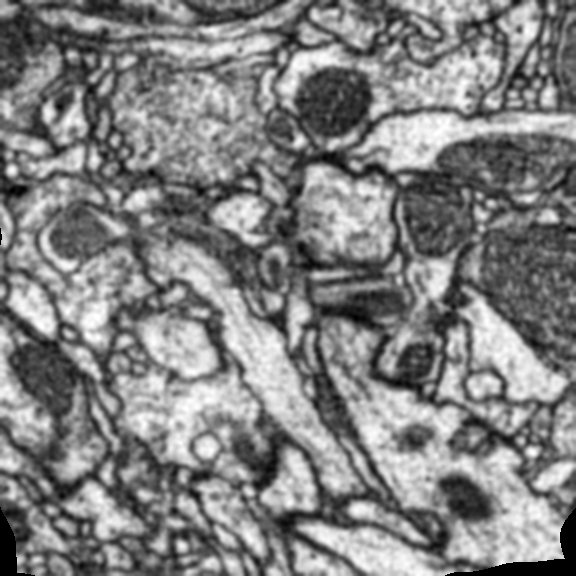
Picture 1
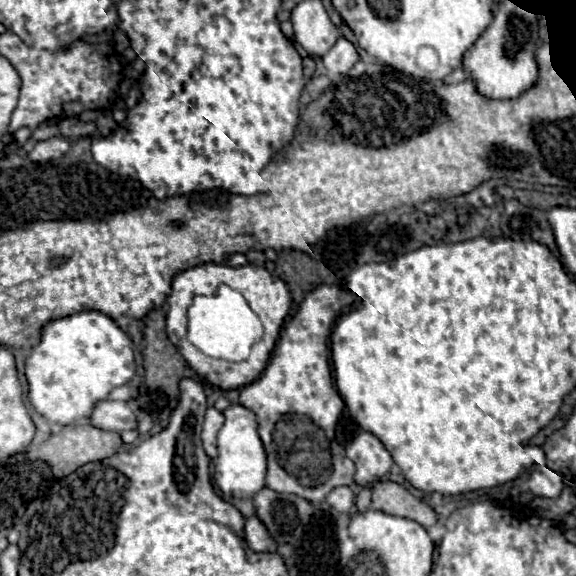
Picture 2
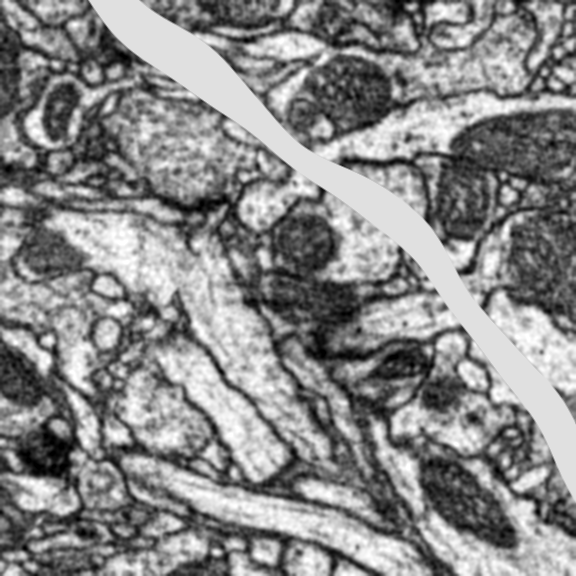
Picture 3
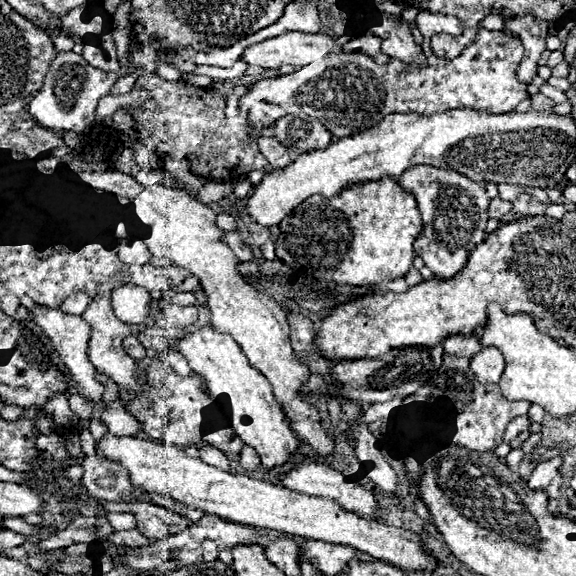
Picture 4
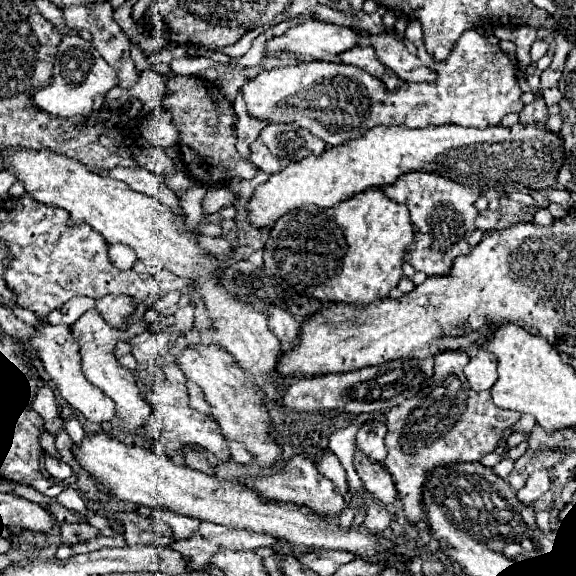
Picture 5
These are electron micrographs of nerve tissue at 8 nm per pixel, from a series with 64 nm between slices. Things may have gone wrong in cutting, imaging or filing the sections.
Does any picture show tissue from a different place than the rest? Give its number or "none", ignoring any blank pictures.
2

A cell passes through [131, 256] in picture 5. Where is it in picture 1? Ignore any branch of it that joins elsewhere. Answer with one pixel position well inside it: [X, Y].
[163, 281]

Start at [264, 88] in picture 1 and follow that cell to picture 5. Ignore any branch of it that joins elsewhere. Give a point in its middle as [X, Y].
[250, 129]

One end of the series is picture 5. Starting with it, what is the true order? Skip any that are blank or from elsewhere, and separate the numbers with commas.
5, 4, 3, 1

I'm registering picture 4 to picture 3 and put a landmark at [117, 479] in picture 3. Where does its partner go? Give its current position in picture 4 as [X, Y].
[124, 476]

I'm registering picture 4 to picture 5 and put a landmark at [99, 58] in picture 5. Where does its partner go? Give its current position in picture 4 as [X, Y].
[90, 67]

